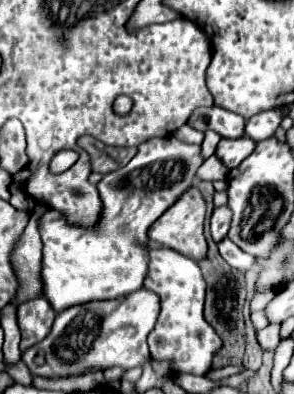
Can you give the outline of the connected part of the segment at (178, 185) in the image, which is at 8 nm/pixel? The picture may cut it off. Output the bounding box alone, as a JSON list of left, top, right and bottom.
[39,136,203,312]

